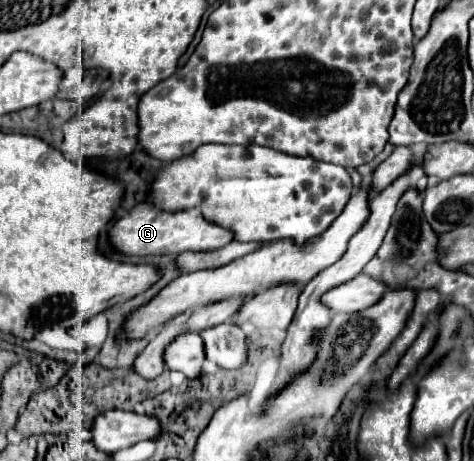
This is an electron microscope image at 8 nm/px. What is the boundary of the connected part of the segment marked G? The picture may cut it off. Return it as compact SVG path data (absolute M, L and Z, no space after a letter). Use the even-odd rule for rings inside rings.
M139 203L135 205L125 217L121 217L109 231L111 243L115 245L115 249L119 249L125 255L179 255L183 251L213 251L219 247L225 247L227 243L233 241L233 231L229 231L227 227L217 227L215 223L207 223L207 219L193 209L185 209L185 211L161 211L157 205L149 203Z

